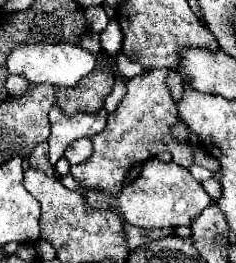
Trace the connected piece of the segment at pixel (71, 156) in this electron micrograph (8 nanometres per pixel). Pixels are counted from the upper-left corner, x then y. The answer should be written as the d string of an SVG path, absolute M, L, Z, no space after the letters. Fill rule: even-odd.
M77 139L75 143L71 143L69 149L65 151L65 157L71 165L87 161L87 157L91 157L91 139Z

